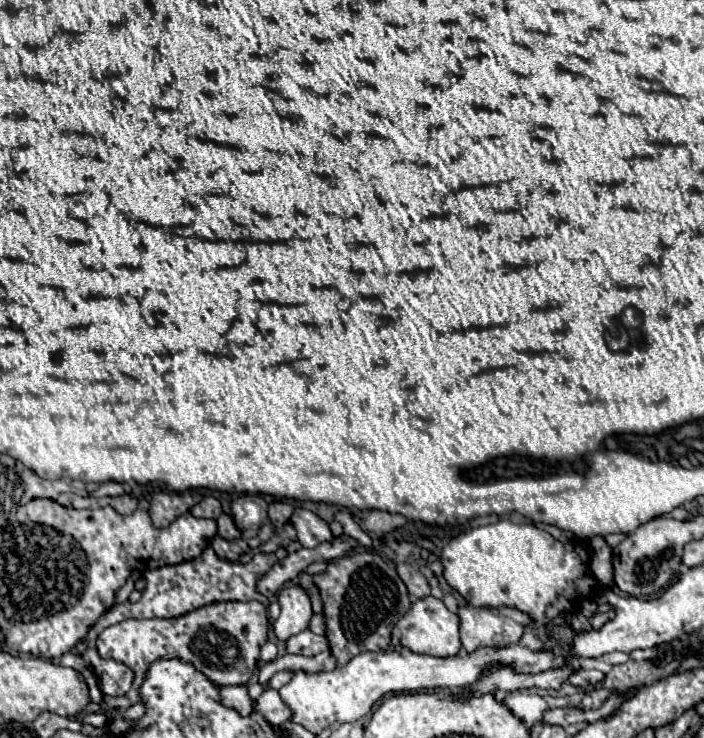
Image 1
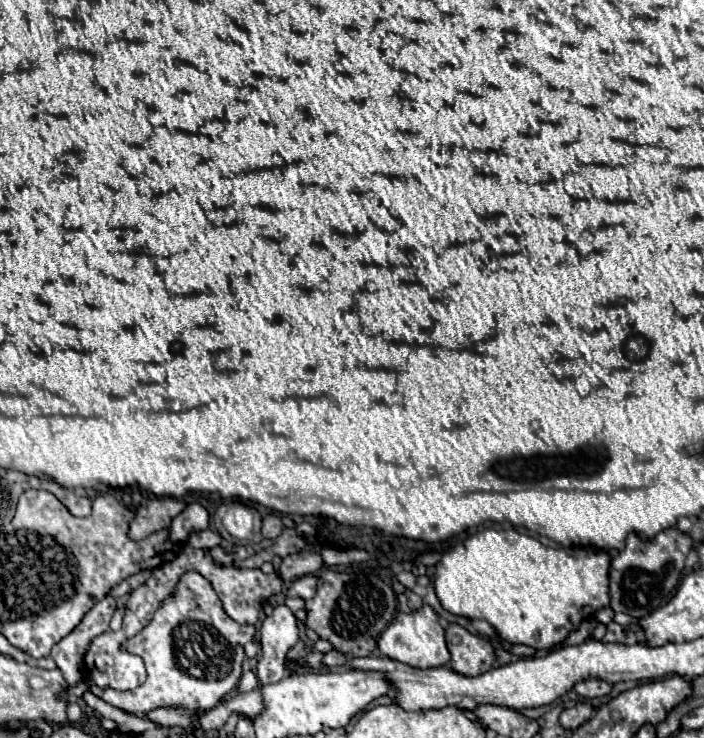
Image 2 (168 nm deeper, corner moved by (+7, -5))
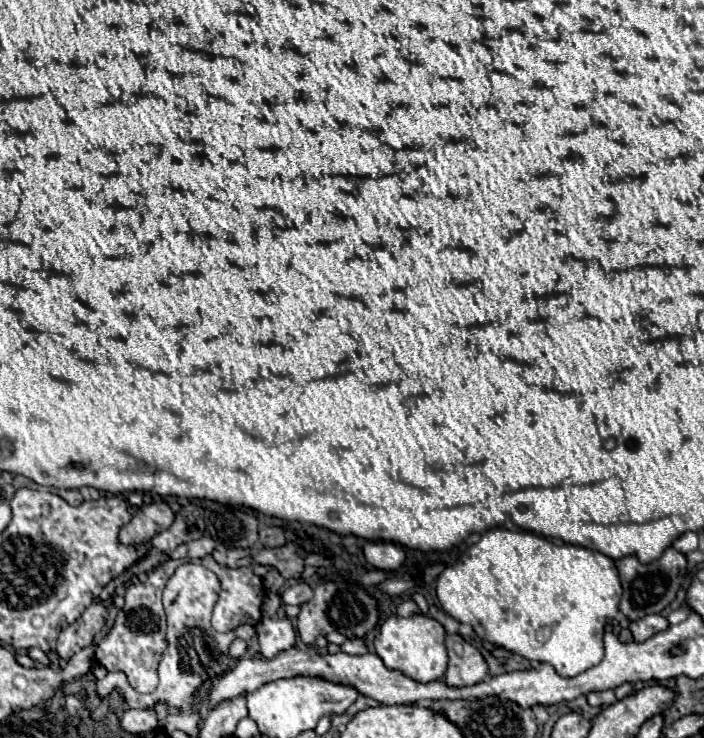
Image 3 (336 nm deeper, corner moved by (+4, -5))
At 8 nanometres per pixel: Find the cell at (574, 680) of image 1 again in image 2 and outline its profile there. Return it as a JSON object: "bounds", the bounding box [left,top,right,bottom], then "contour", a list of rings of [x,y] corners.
{"bounds":[575,680,611,698],"contour":[[[585,680],[577,684],[575,692],[583,698],[601,698],[611,692],[611,684],[605,684],[603,680]]]}

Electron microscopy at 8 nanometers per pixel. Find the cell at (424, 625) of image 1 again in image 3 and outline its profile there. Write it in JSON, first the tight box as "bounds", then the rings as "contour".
{"bounds":[374,614,448,682],"contour":[[[394,614],[380,626],[380,634],[374,640],[374,648],[388,668],[400,670],[406,676],[414,678],[416,682],[432,682],[442,678],[446,672],[448,652],[444,638],[446,638],[444,626],[430,616],[416,614],[410,618],[402,618]]]}

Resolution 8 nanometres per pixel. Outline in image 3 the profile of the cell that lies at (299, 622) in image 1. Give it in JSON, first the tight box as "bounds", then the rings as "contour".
{"bounds":[256,618,296,658],"contour":[[[262,618],[256,624],[256,632],[264,658],[272,658],[296,644],[296,630],[288,618]]]}

